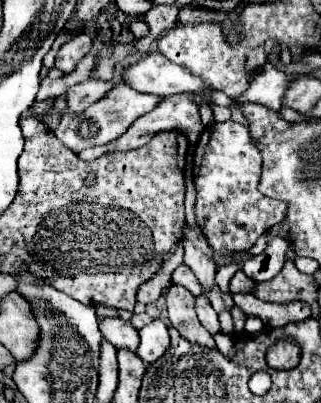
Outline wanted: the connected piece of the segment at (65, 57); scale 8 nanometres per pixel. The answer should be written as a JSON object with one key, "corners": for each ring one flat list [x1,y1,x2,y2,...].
{"corners":[[81,32,77,36,73,36,69,42,65,42,55,58,55,68,59,68,63,74,71,74,77,66,77,62,89,52,91,48,91,36,89,32]]}

